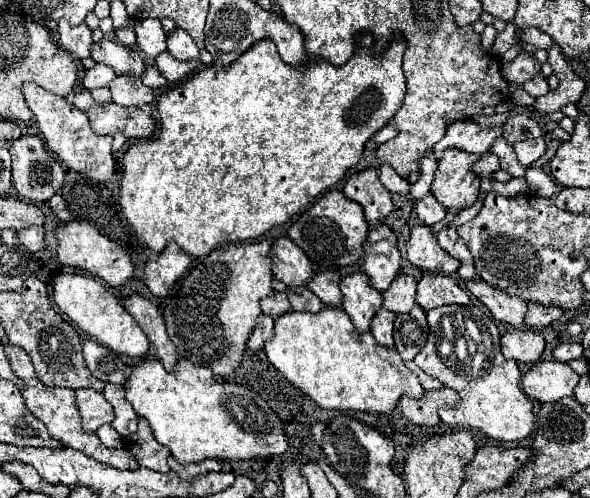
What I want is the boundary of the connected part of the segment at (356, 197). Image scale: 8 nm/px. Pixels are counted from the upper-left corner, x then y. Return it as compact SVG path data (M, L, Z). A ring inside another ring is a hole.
M375 168L353 174L347 180L343 192L349 200L361 204L367 222L381 220L393 210L391 192L379 182L379 172Z

